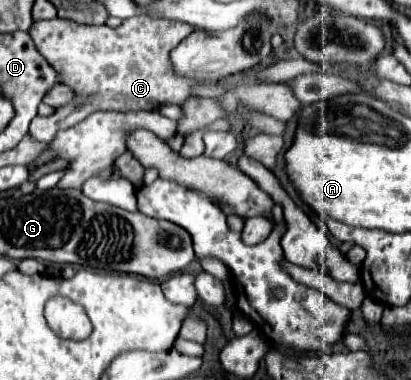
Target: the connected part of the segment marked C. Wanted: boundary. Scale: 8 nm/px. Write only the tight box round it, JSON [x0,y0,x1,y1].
[29,17,197,143]

